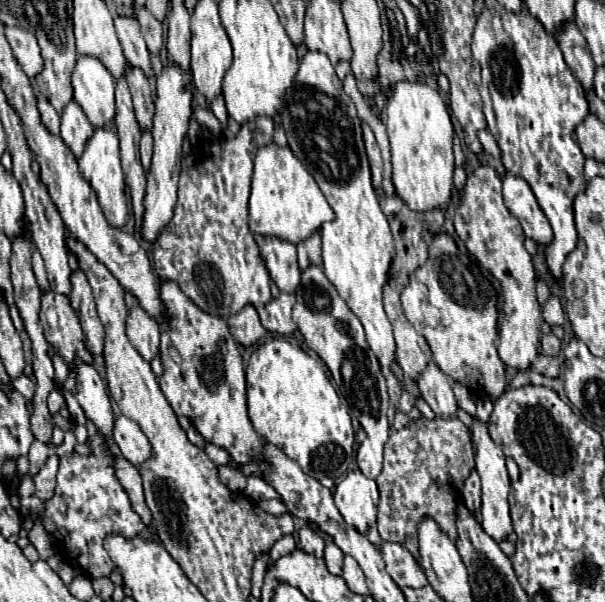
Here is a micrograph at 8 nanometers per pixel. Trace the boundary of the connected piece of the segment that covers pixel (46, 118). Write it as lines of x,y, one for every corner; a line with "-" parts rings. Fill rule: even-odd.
40,98
40,100
38,100
38,110
40,110
42,124
44,124
52,134
58,134
58,132
60,132
60,116
58,116
58,112
54,110
54,106
48,102
48,98

